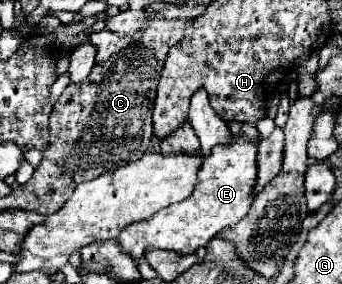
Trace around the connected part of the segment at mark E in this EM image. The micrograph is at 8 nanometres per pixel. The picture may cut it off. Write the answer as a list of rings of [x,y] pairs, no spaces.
[[[233,136],[229,144],[215,146],[211,156],[205,158],[199,170],[199,182],[193,194],[179,202],[171,204],[165,210],[157,212],[151,220],[143,220],[127,226],[117,242],[133,258],[141,258],[143,250],[149,246],[173,250],[177,254],[193,254],[199,246],[205,246],[215,234],[237,224],[253,204],[253,184],[257,184],[257,146],[261,138],[251,142],[247,138]]]

